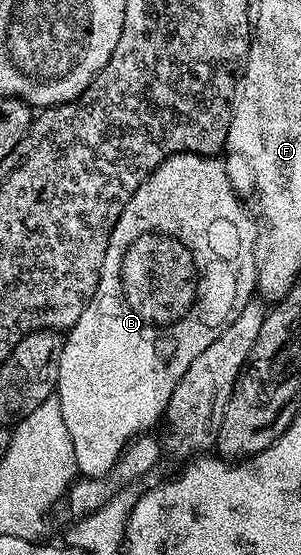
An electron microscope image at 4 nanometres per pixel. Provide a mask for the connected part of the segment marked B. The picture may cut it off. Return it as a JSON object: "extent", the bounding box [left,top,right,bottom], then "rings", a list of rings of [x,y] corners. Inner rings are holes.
{"extent":[55,153,258,479],"rings":[[[187,153],[183,155],[171,155],[165,163],[158,165],[158,169],[154,169],[149,175],[148,180],[140,186],[134,193],[134,197],[130,197],[130,201],[126,205],[126,209],[122,209],[122,213],[118,217],[118,221],[114,225],[114,229],[110,233],[110,241],[106,245],[106,261],[102,261],[102,273],[100,274],[100,280],[98,281],[98,289],[94,293],[94,297],[90,297],[90,301],[86,305],[86,309],[82,309],[82,317],[78,317],[78,321],[72,328],[64,335],[64,348],[62,349],[62,357],[58,361],[58,381],[56,382],[55,398],[60,403],[62,409],[62,421],[66,421],[66,429],[70,429],[70,441],[74,441],[74,461],[76,462],[77,472],[83,478],[86,479],[102,479],[105,475],[110,474],[114,469],[116,462],[120,460],[121,455],[128,447],[129,443],[133,439],[137,439],[138,436],[153,430],[152,426],[159,424],[164,418],[164,411],[168,407],[170,397],[174,393],[174,389],[178,385],[178,381],[182,381],[182,373],[186,373],[186,369],[193,364],[196,357],[201,356],[203,352],[211,344],[214,339],[222,333],[225,326],[228,323],[232,323],[246,304],[254,299],[257,294],[256,289],[256,265],[258,262],[258,223],[255,218],[243,207],[241,196],[236,194],[235,189],[230,185],[230,177],[226,173],[224,168],[224,160],[220,157],[213,157],[210,155],[189,155]]]}

